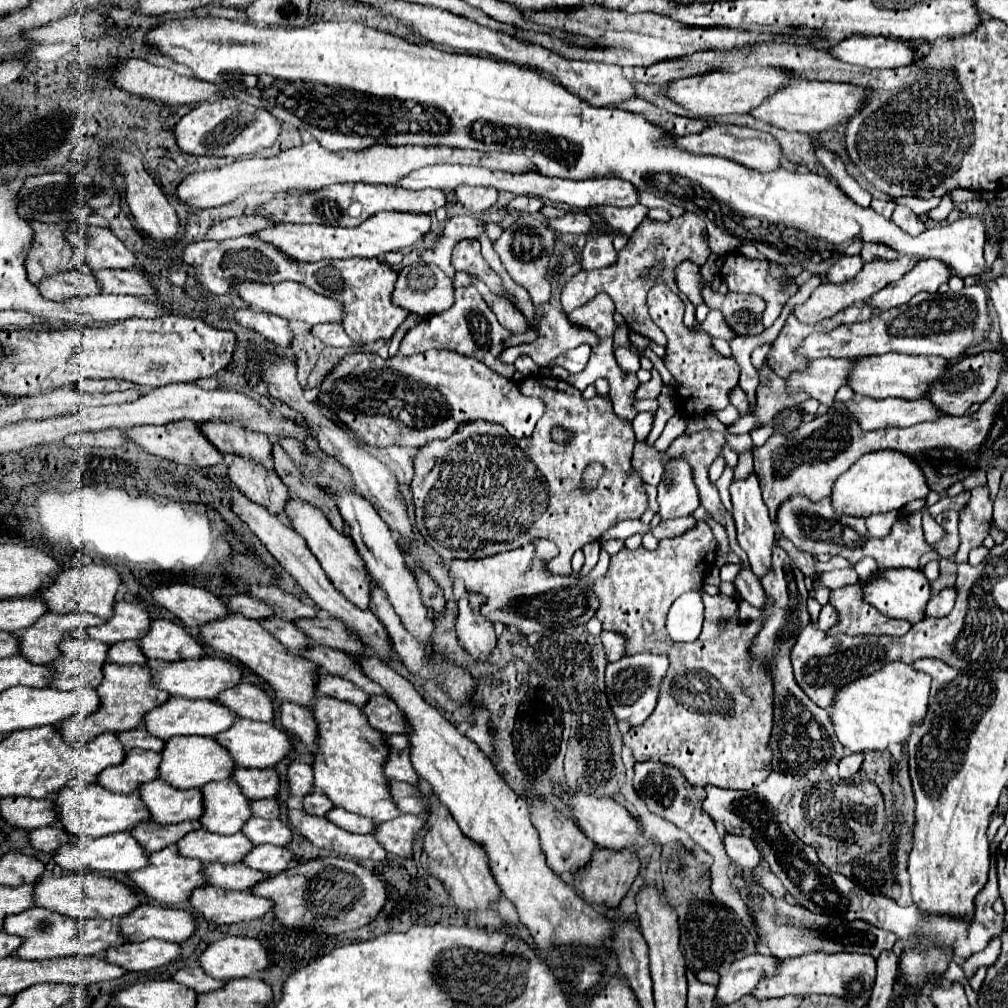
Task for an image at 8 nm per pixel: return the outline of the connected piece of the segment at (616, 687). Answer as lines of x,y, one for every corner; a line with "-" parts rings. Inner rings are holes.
632,654
606,666
606,696
618,722
626,720
630,726
640,726
652,714
658,698
658,686
666,670
666,658
656,654

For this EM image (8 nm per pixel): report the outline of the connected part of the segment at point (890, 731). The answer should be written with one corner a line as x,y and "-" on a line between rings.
892,662
890,666
882,666
872,676
860,678
858,682
850,682
850,686
844,686
838,692
838,698
834,698
834,712
830,714
834,722
834,730
838,740
846,746
848,752
866,752
866,750
886,750
890,744
898,742
904,744
914,726
920,726
928,712
928,696
930,696
930,676
926,672
914,670
906,662

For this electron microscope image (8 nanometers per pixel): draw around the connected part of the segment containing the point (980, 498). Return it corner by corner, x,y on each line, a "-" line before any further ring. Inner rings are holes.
974,488
970,502
960,510
960,548
956,562
968,562
968,552
984,542
992,528
992,502
988,488

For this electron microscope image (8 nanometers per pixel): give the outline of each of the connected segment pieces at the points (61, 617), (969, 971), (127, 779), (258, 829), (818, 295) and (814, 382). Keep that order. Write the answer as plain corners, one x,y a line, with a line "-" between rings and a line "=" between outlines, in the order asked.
44,614
32,626
18,632
20,656
32,664
48,664
58,656
62,636
74,628
98,626
102,618
90,614
=
994,936
984,950
972,954
972,956
962,964
966,976
970,978
980,966
990,966
990,964
998,958
998,954
1000,954
1000,940
998,940
998,936
=
130,750
124,762
118,766
108,766
96,776
96,784
116,794
130,794
142,782
158,778
160,754
150,750
=
250,818
246,826
242,826
242,834
252,844
276,844
286,846
292,838
292,832
286,824
280,820
262,820
262,818
=
900,256
896,260
874,260
874,262
868,262
868,264
864,264
862,272
858,276
854,276
852,280
848,280
848,282
842,282
842,284
824,282
824,284
820,284
814,290
814,294
802,306
794,308
794,314
796,314
796,318
800,322
814,324
814,322
820,322
822,318
830,318
834,314
838,314
840,310
844,310
844,308
848,308
852,304
864,304
878,290
882,290
882,286
888,286
894,280
900,280
902,274
906,274
908,270
912,270
916,262
918,262
918,258
910,258
910,256
=
818,358
808,364
800,374
792,374
788,386
792,392
806,390
812,398
820,400
824,408
830,408
834,394
840,386
848,384
848,376
858,358

